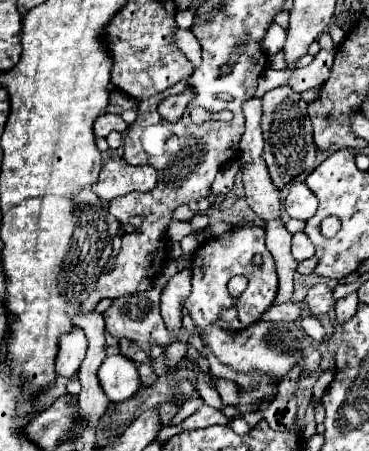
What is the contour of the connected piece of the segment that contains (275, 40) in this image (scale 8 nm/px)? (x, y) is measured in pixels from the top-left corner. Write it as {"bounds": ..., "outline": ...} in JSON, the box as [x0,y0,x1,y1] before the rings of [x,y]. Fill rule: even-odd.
{"bounds":[262,23,286,55],"outline":[[[272,23],[270,29],[266,31],[266,37],[262,39],[262,49],[264,49],[264,53],[266,53],[266,55],[274,55],[274,53],[282,51],[284,39],[286,39],[286,31],[284,31],[278,23]]]}

